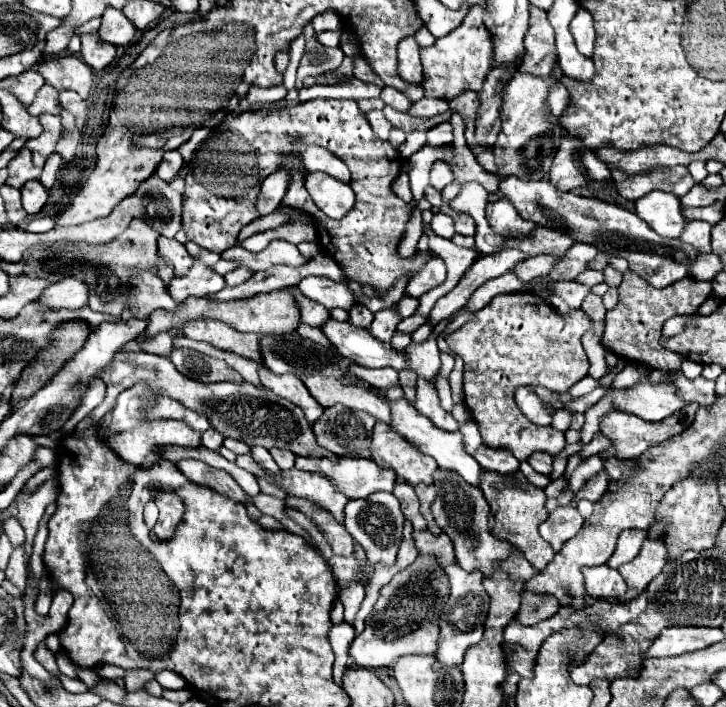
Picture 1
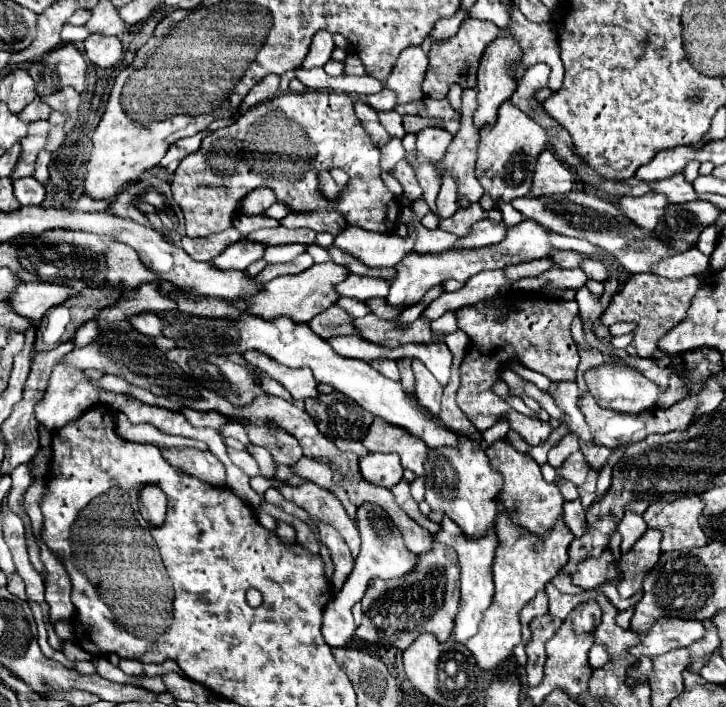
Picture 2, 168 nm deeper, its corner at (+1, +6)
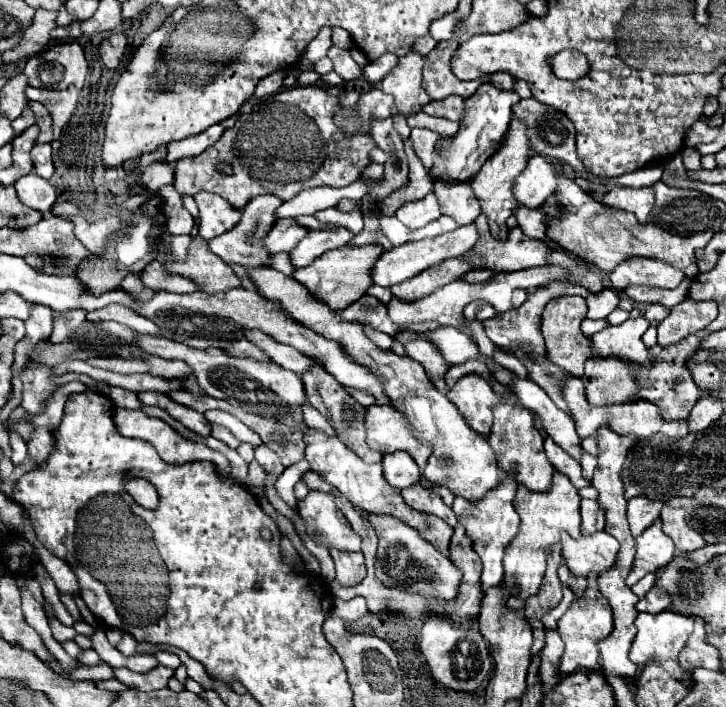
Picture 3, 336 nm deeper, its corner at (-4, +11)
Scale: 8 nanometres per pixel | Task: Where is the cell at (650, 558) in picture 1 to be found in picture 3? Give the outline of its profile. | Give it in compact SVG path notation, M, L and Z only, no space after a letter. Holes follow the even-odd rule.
M656 520L650 528L646 528L636 538L636 558L634 558L632 570L626 578L626 584L634 586L646 574L664 568L666 564L670 564L674 554L676 552L674 552L672 540L662 532L660 520Z

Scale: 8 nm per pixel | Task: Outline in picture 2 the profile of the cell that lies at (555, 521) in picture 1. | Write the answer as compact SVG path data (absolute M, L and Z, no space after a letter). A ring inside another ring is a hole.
M579 499L577 501L569 501L569 503L563 505L563 521L565 521L565 525L571 529L571 533L575 537L581 537L585 533L585 527L587 527L585 509L583 509Z

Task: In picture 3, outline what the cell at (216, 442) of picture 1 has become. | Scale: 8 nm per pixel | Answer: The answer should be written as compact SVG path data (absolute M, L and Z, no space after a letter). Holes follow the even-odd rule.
M264 444L260 446L260 450L256 450L256 462L264 468L266 474L272 474L274 478L278 478L284 472L284 466L282 466L280 458Z

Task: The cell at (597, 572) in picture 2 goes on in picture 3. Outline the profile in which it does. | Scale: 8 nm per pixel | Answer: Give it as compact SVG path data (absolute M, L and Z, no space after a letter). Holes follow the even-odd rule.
M594 532L580 536L578 540L570 534L562 534L562 556L574 574L588 576L590 572L600 574L614 566L618 554L618 540L606 532Z

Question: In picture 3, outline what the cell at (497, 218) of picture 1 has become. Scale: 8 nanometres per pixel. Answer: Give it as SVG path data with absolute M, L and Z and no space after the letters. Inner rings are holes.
M468 224L468 226L460 226L454 232L446 232L446 234L436 236L436 238L424 238L420 242L402 244L398 248L392 248L392 250L384 252L380 256L380 260L376 262L376 266L372 270L374 284L380 284L380 286L400 284L400 282L408 280L410 276L416 276L418 272L422 272L422 270L426 270L426 268L442 262L442 260L462 256L464 252L468 252L476 244L476 240L478 240L478 228L476 228L476 224Z

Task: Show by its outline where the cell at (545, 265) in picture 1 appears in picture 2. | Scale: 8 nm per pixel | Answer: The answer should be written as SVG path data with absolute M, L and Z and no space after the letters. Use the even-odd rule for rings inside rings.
M483 271L465 283L463 289L453 293L441 293L433 303L427 305L427 309L421 313L427 321L433 321L441 317L445 311L457 311L467 305L475 305L483 299L495 299L499 297L503 287L511 287L511 281L505 277L505 271Z

